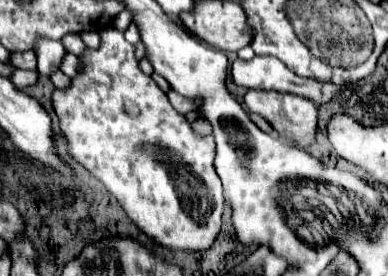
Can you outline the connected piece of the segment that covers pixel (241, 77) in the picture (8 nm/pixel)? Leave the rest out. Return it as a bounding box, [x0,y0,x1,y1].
[231,56,347,104]

